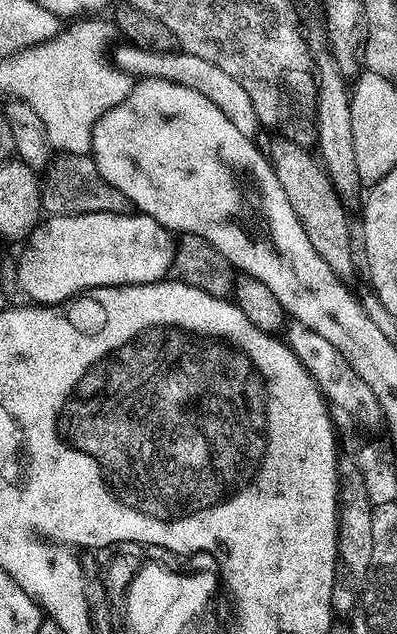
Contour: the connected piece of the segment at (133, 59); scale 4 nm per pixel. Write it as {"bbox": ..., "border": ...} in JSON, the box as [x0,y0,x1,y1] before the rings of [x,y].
{"bbox":[116,46,260,138],"border":[[[125,46],[116,52],[116,63],[124,72],[129,72],[131,77],[164,78],[168,82],[176,82],[180,86],[188,86],[188,90],[196,90],[196,94],[204,94],[208,102],[220,106],[224,114],[228,114],[228,119],[236,125],[236,130],[240,134],[254,138],[257,137],[260,121],[256,106],[252,106],[252,98],[248,98],[248,90],[236,82],[236,78],[229,76],[220,66],[212,66],[212,62],[204,58],[196,58],[196,54],[188,54],[181,50],[176,52],[149,52],[143,48]]]}

